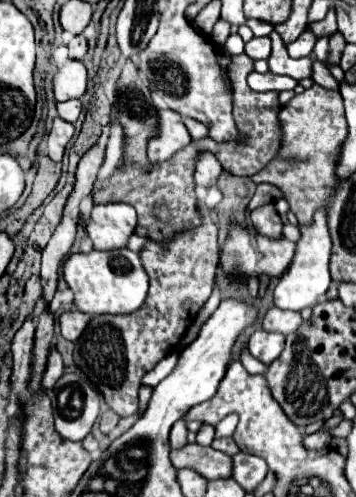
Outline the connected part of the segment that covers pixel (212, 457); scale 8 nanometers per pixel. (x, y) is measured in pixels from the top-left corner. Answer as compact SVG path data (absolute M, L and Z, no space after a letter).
M198 443L186 444L184 448L170 451L170 460L174 468L192 468L202 474L206 480L232 478L234 466L232 458L222 452L216 452L211 446L200 446Z

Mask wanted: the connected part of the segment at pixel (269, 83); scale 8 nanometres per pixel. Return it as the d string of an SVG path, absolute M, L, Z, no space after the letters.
M250 72L248 74L248 86L254 90L254 92L268 92L268 90L292 90L296 88L296 80L288 78L288 76L276 76L272 72L266 72L266 74L258 74L258 72Z

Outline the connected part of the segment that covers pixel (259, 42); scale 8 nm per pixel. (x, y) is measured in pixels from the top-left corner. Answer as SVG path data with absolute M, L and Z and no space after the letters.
M260 36L260 38L252 38L250 42L246 42L246 54L250 56L250 58L268 58L270 56L270 46L272 46L272 42L270 42L270 36Z

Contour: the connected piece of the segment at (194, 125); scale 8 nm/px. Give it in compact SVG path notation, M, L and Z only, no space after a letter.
M184 118L184 124L186 124L186 128L190 130L190 136L192 136L194 140L208 136L208 128L206 128L204 124L200 124L200 122L192 120L192 118Z

